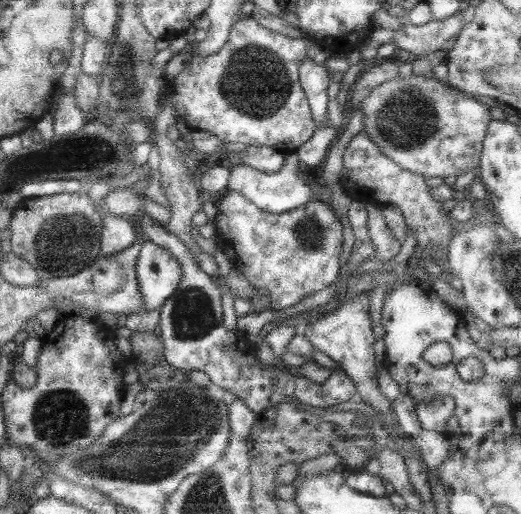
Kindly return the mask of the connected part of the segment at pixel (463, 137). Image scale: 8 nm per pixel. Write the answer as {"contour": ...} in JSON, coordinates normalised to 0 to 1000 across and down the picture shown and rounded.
{"contour":[[[785,146],[779,152],[752,152],[731,165],[720,167],[704,191],[689,200],[691,222],[697,228],[697,253],[708,272],[724,282],[731,300],[747,307],[758,323],[789,339],[823,346],[856,346],[883,342],[917,325],[917,305],[923,296],[923,276],[942,237],[933,206],[914,198],[904,187],[893,185],[860,165],[850,156],[820,154],[812,148]]]}

